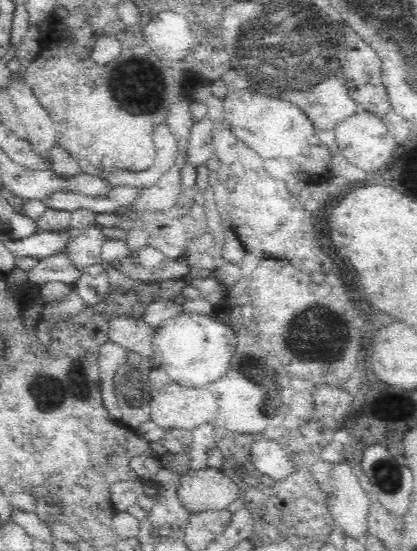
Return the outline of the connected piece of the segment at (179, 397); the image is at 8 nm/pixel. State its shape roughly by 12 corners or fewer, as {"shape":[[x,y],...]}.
{"shape":[[155,365],[151,421],[192,430],[218,411],[208,387],[186,388]]}

